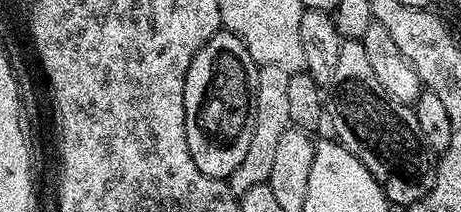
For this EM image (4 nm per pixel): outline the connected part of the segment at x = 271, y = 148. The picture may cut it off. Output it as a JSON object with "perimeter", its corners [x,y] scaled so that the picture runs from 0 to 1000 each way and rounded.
{"perimeter":[[[564,307],[557,354],[557,429],[553,434],[553,491],[549,500],[549,656],[540,656],[540,712],[531,712],[531,750],[514,783],[501,830],[490,840],[490,863],[512,920],[525,920],[540,901],[540,882],[577,873],[592,825],[592,731],[601,712],[601,670],[610,637],[618,637],[623,608],[633,604],[627,561],[627,373],[629,344],[620,344],[610,316],[590,307]]]}

